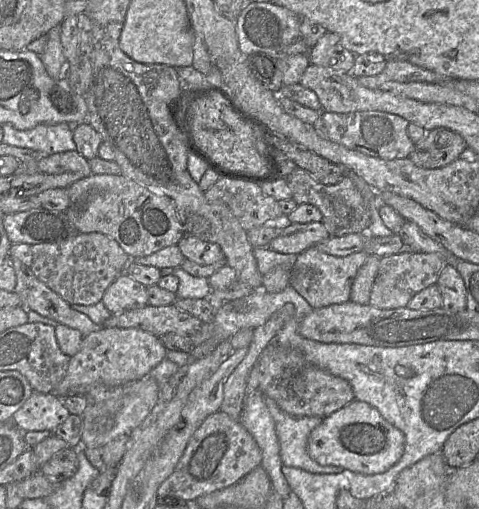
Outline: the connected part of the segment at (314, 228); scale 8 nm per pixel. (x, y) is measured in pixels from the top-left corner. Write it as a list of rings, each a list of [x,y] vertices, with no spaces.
[[[284,217],[284,228],[268,248],[285,254],[300,254],[328,239],[330,234],[322,221],[310,223],[288,223]]]

